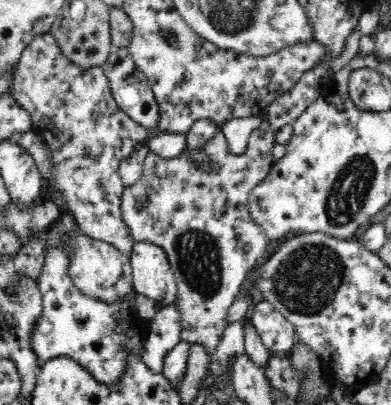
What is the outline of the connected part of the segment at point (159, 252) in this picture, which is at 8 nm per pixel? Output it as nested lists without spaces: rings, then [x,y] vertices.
[[[135,242],[130,256],[136,293],[158,301],[160,307],[173,305],[178,288],[165,251],[151,243]]]

